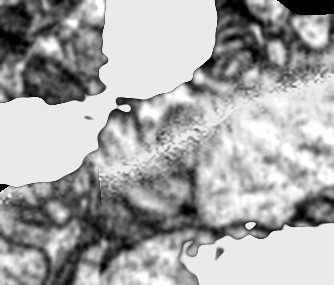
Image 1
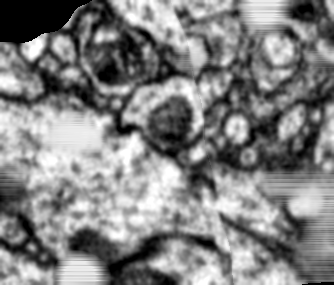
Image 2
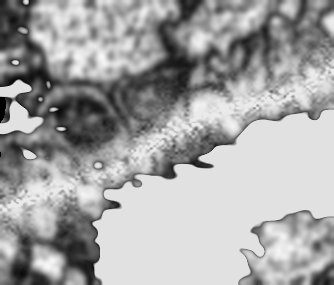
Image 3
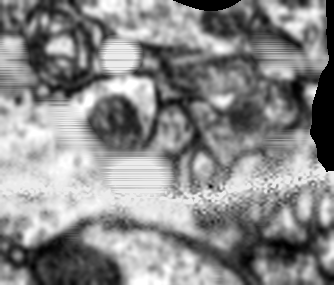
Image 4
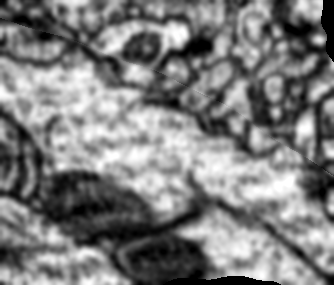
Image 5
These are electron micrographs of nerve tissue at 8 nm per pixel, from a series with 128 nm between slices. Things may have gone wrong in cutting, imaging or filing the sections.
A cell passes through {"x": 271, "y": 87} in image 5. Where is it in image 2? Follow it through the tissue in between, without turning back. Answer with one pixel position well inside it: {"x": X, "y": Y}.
{"x": 290, "y": 125}

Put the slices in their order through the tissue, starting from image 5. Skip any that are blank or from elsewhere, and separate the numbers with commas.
5, 2, 4, 1, 3

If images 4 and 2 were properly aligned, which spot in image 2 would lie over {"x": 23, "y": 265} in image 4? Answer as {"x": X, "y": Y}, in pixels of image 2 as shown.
{"x": 53, "y": 276}

